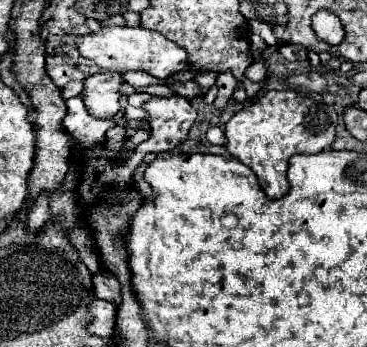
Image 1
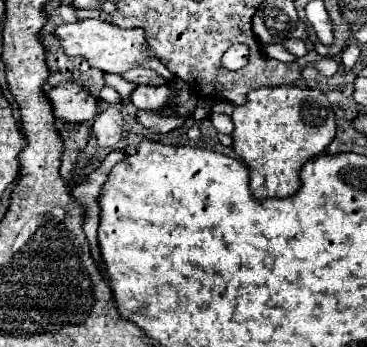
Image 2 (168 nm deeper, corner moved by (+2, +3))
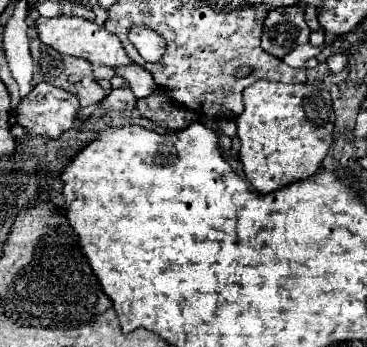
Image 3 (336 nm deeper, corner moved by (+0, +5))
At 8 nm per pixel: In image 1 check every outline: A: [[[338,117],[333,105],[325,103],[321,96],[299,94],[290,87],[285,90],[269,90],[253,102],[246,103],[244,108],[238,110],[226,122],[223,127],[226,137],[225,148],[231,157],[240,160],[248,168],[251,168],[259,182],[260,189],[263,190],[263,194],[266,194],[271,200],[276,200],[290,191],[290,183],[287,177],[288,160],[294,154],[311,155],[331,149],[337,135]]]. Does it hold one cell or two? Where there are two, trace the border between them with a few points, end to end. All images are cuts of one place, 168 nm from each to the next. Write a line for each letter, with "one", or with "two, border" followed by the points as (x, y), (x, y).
A: one

